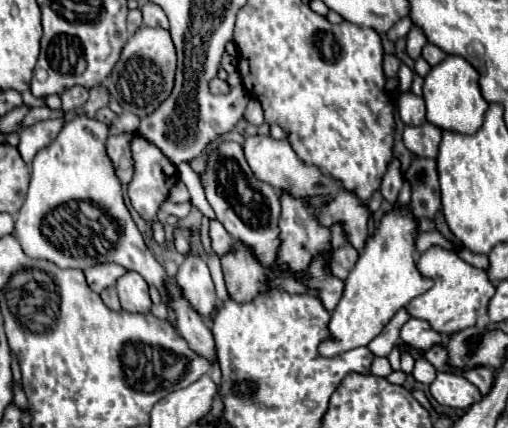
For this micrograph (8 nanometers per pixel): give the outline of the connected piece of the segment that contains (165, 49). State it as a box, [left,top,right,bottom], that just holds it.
[105,27,175,117]

